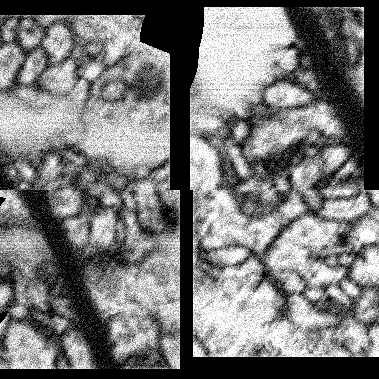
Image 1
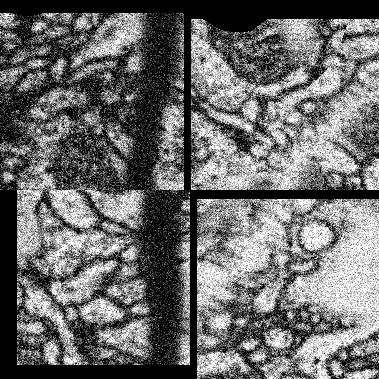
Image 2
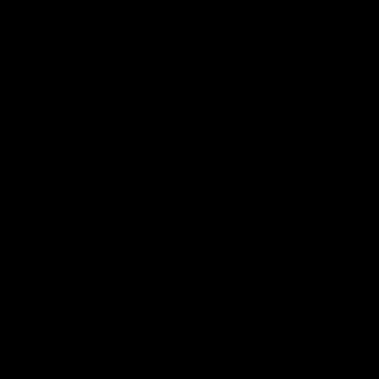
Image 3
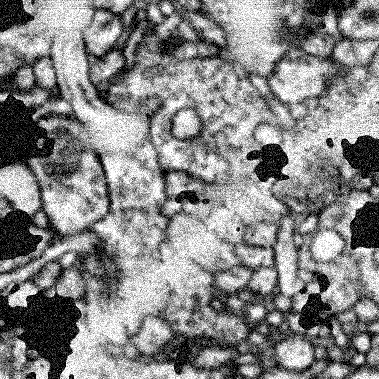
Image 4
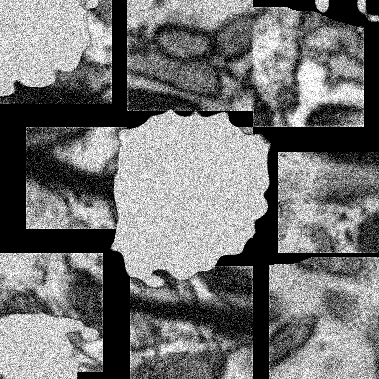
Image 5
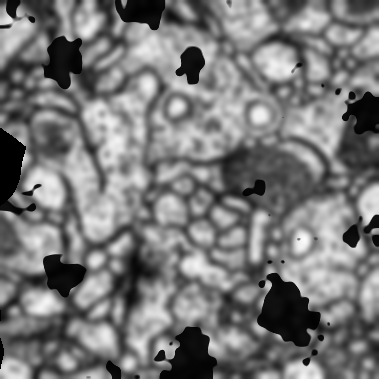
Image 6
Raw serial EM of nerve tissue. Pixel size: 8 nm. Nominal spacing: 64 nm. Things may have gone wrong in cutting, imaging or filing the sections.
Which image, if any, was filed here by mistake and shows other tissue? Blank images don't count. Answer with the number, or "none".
5

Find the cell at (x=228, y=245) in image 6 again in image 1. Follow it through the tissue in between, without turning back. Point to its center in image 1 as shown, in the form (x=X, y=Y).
(x=61, y=79)

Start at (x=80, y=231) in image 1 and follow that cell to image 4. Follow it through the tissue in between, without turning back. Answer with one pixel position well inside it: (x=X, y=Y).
(x=113, y=63)

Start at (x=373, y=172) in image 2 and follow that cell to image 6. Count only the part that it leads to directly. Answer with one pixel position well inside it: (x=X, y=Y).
(x=370, y=205)

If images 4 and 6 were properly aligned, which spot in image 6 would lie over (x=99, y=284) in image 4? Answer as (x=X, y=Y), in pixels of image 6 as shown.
(x=124, y=283)

